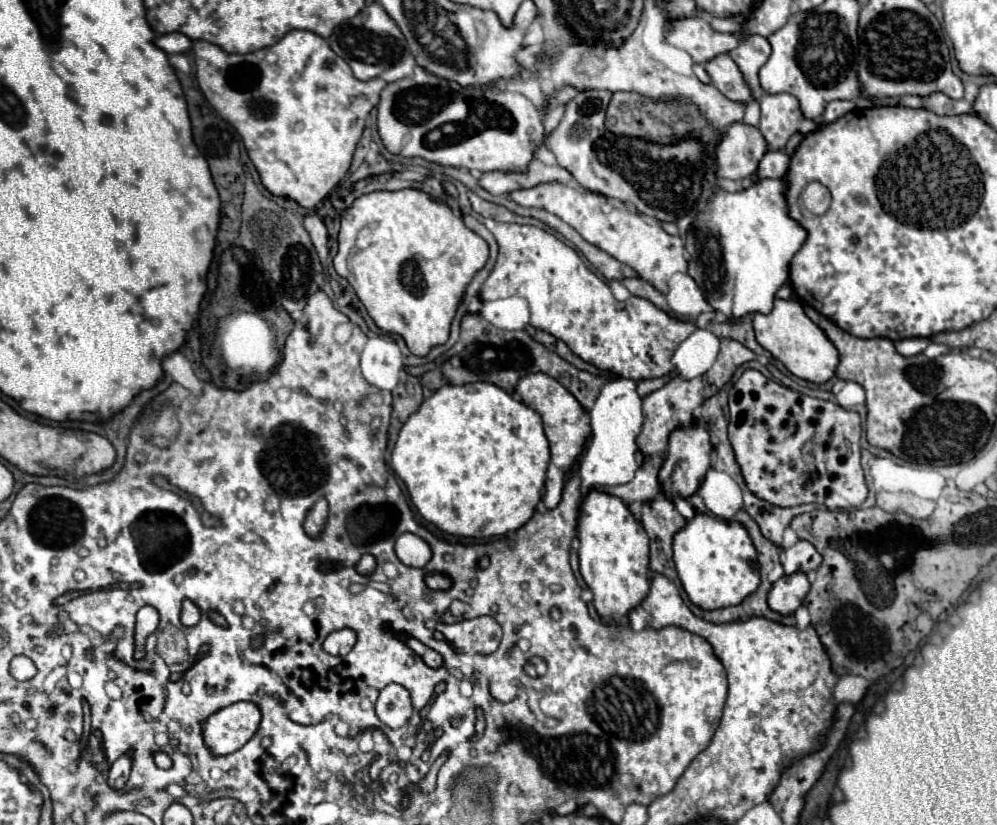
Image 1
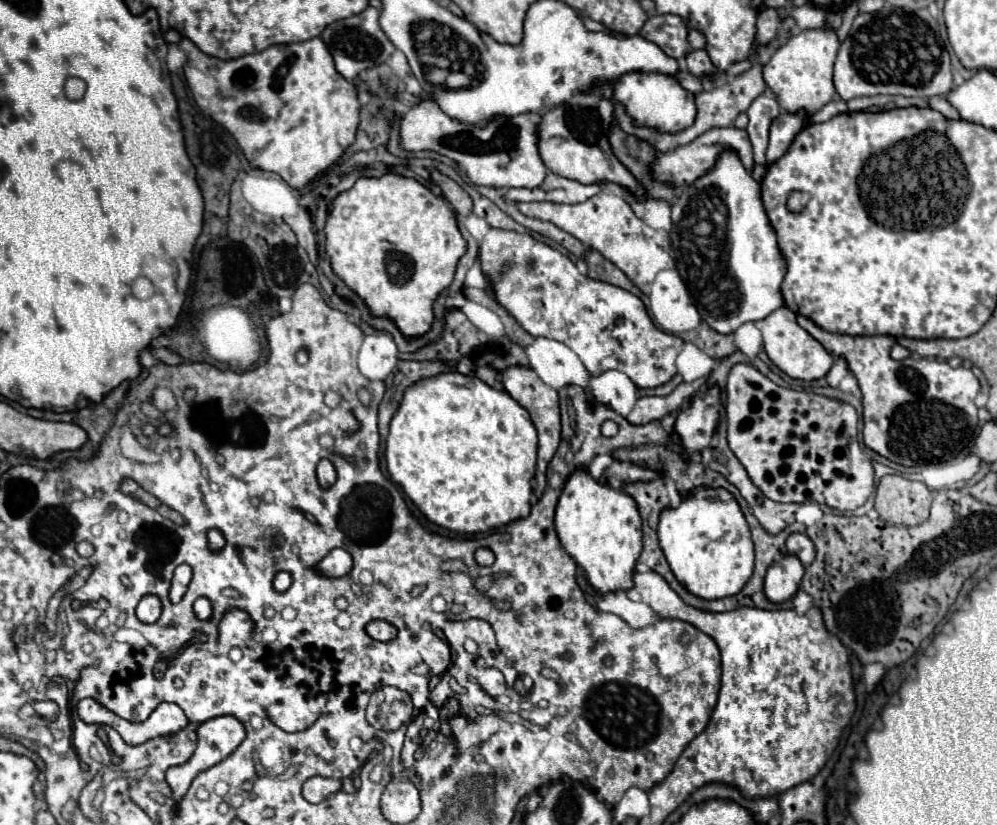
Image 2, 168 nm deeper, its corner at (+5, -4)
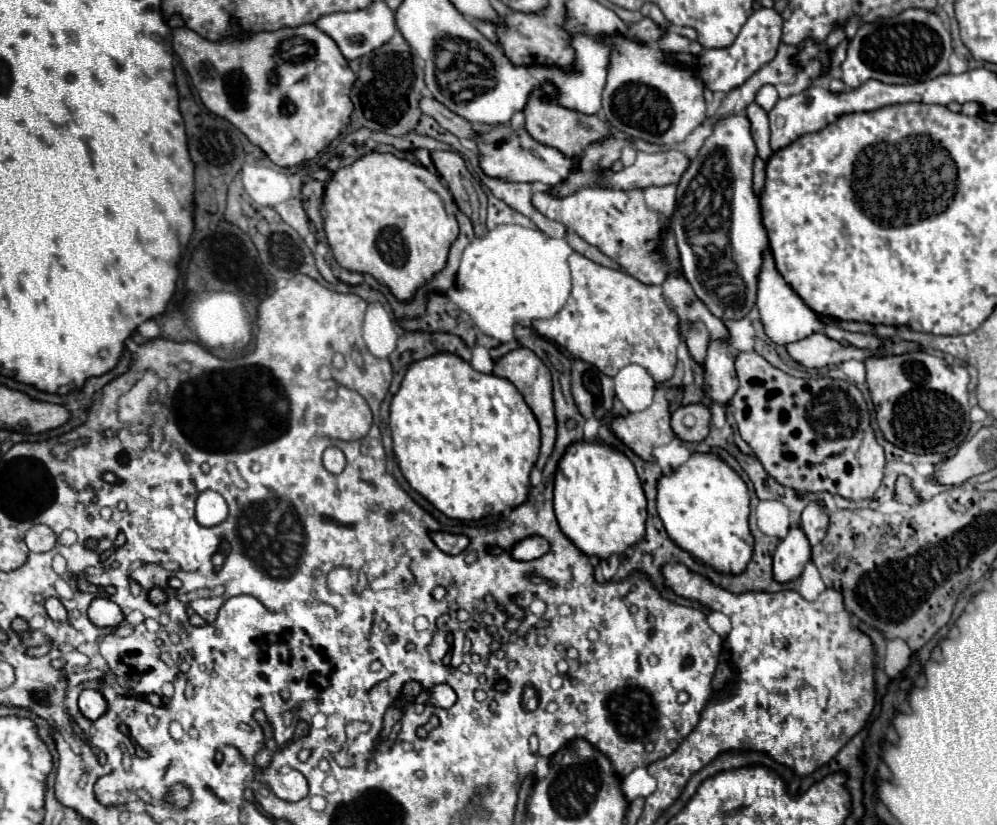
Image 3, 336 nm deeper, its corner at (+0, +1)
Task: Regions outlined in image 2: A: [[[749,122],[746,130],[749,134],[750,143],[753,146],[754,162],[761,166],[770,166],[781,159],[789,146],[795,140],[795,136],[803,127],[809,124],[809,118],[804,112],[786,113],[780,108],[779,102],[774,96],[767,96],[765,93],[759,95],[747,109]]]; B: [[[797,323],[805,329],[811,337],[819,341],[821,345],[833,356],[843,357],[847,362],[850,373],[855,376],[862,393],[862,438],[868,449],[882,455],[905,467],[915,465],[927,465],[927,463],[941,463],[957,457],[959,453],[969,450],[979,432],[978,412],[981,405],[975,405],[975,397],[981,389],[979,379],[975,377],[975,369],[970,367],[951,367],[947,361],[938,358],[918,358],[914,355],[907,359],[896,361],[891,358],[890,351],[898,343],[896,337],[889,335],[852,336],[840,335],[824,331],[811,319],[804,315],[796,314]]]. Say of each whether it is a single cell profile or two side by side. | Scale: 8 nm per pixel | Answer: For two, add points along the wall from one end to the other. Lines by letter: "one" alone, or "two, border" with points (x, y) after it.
A: two, border (783, 111), (772, 121), (769, 127), (768, 143), (765, 151), (766, 165)
B: one

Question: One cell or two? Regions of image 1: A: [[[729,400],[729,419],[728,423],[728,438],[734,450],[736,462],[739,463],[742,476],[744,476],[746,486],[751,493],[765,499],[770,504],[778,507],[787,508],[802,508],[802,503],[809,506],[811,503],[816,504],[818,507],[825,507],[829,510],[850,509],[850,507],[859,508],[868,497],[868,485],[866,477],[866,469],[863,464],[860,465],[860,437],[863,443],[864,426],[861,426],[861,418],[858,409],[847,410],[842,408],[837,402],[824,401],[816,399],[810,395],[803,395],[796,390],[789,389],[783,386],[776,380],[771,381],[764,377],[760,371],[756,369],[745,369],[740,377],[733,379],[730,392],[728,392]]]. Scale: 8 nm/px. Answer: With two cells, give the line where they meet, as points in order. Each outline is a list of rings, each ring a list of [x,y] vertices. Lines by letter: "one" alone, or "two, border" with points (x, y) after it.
A: one

